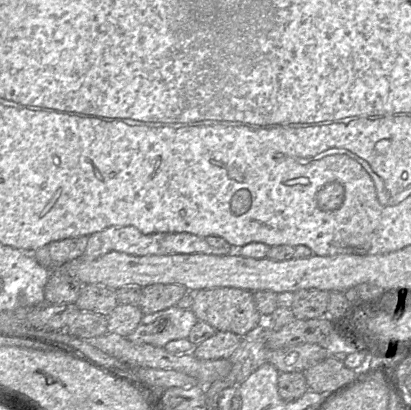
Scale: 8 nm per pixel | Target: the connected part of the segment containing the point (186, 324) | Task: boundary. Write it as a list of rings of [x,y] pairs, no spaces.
[[[175,305],[145,314],[137,328],[127,338],[137,344],[165,347],[172,340],[188,338],[198,321],[191,308],[183,309]]]

